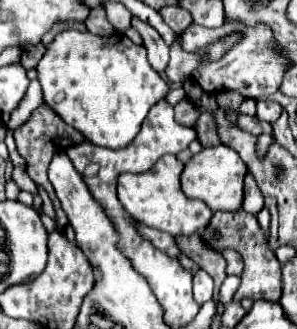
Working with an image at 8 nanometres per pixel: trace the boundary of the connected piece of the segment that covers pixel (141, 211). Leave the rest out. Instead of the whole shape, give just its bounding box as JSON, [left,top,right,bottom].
[118,154,212,236]

